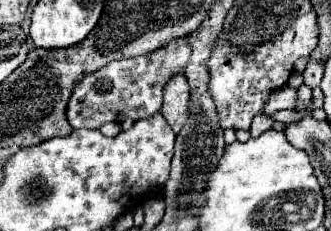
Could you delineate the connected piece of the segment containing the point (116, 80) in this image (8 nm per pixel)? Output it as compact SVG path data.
M185 39L171 41L165 49L141 57L129 57L121 61L111 61L91 75L85 75L73 89L67 103L67 121L73 129L99 129L109 121L123 123L125 119L139 121L147 119L161 109L163 87L173 73L183 73L189 61L189 45Z

